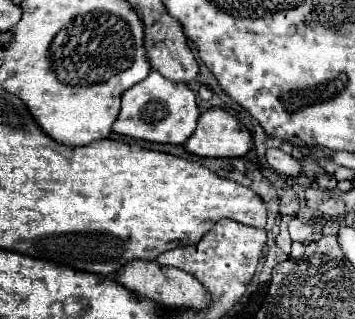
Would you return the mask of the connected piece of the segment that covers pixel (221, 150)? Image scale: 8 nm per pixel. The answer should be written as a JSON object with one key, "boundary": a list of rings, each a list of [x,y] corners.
{"boundary":[[[211,107],[199,117],[195,133],[185,143],[189,153],[201,157],[241,157],[251,147],[251,131],[219,107]]]}

